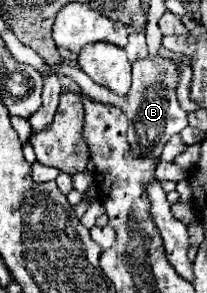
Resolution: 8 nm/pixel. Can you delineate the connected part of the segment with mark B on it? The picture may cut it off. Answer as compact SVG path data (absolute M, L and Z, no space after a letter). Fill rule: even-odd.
M146 56L142 60L134 60L132 62L132 86L126 96L112 94L108 88L102 88L100 84L92 82L90 76L86 76L78 68L62 66L62 74L72 76L72 80L78 82L78 86L82 88L84 96L90 96L92 100L100 100L104 104L114 104L128 116L128 120L130 120L128 144L138 158L160 158L164 144L174 134L180 134L188 126L188 112L182 110L182 106L178 104L178 98L176 98L180 68L168 56L158 56L158 58Z

